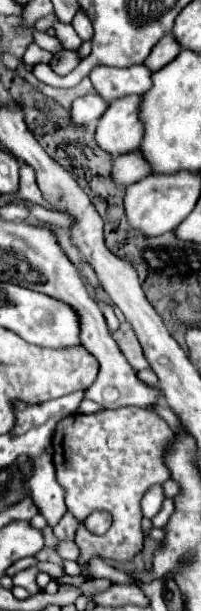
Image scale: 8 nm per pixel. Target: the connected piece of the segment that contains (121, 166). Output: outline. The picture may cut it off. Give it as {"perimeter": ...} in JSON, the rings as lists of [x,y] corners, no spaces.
{"perimeter":[[[132,151],[126,155],[118,155],[114,157],[114,181],[118,181],[120,185],[132,185],[140,179],[144,179],[146,175],[150,175],[150,163],[146,161],[146,157],[142,155],[142,151]]]}

